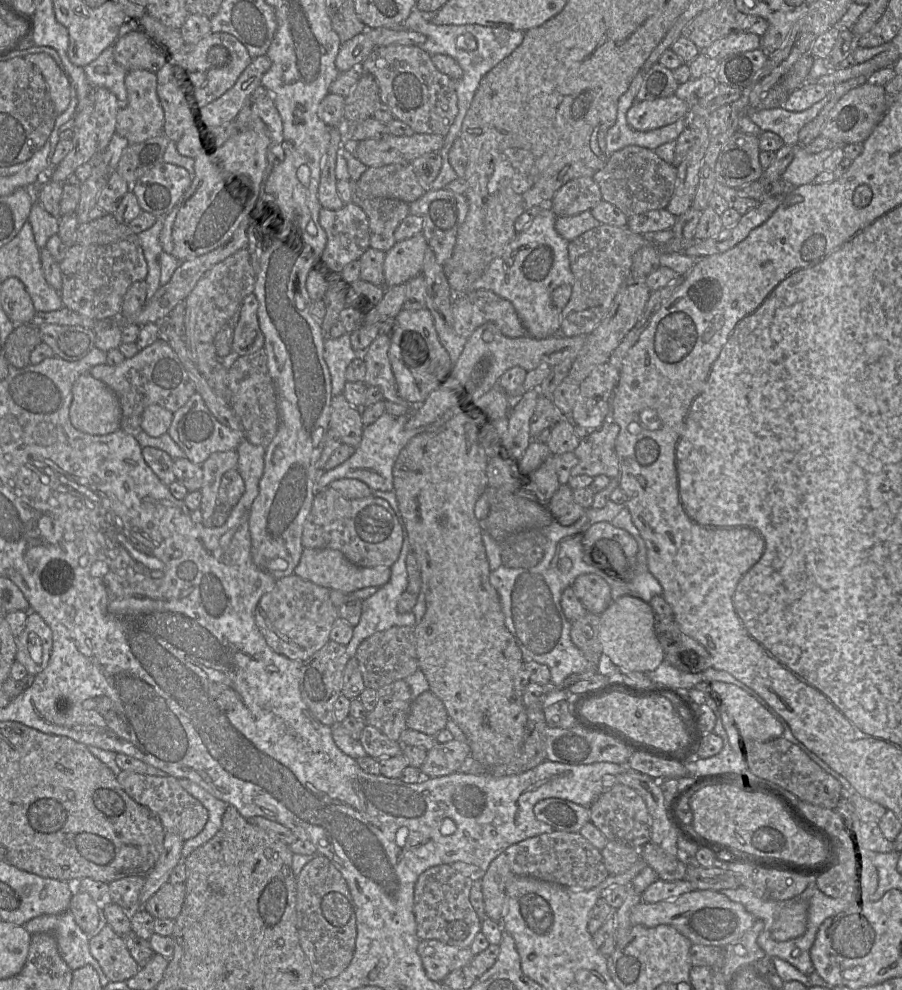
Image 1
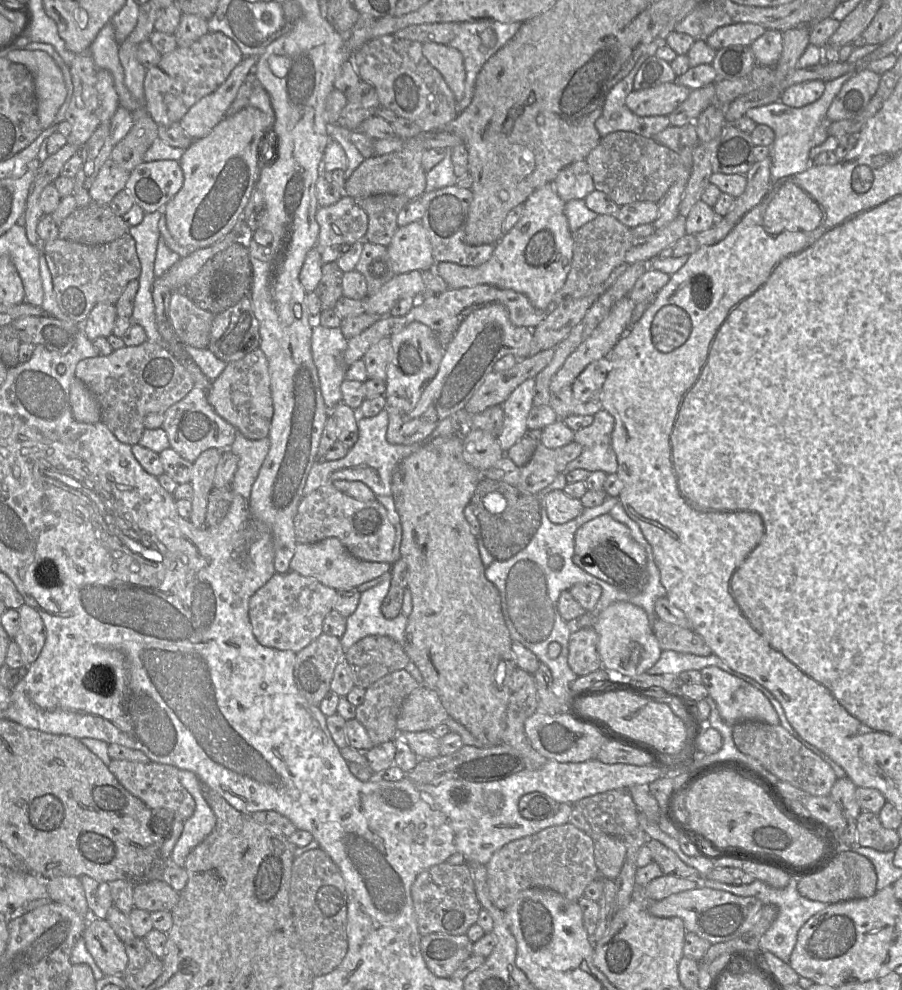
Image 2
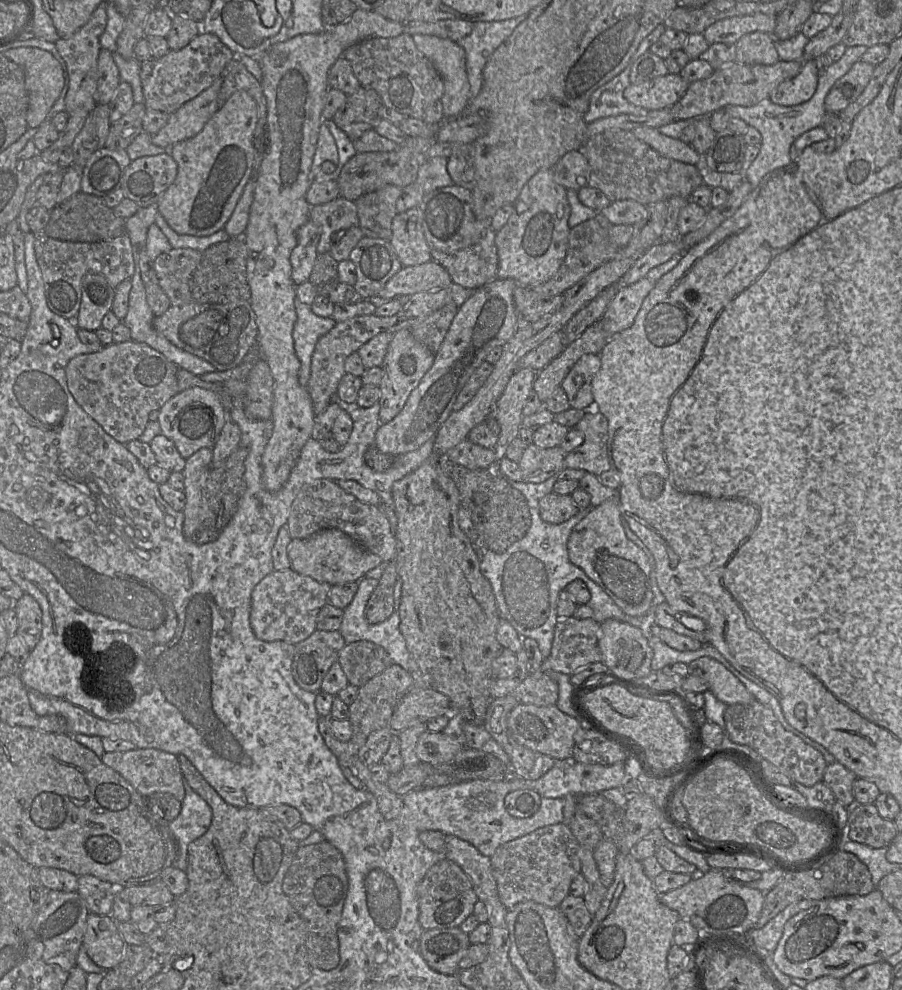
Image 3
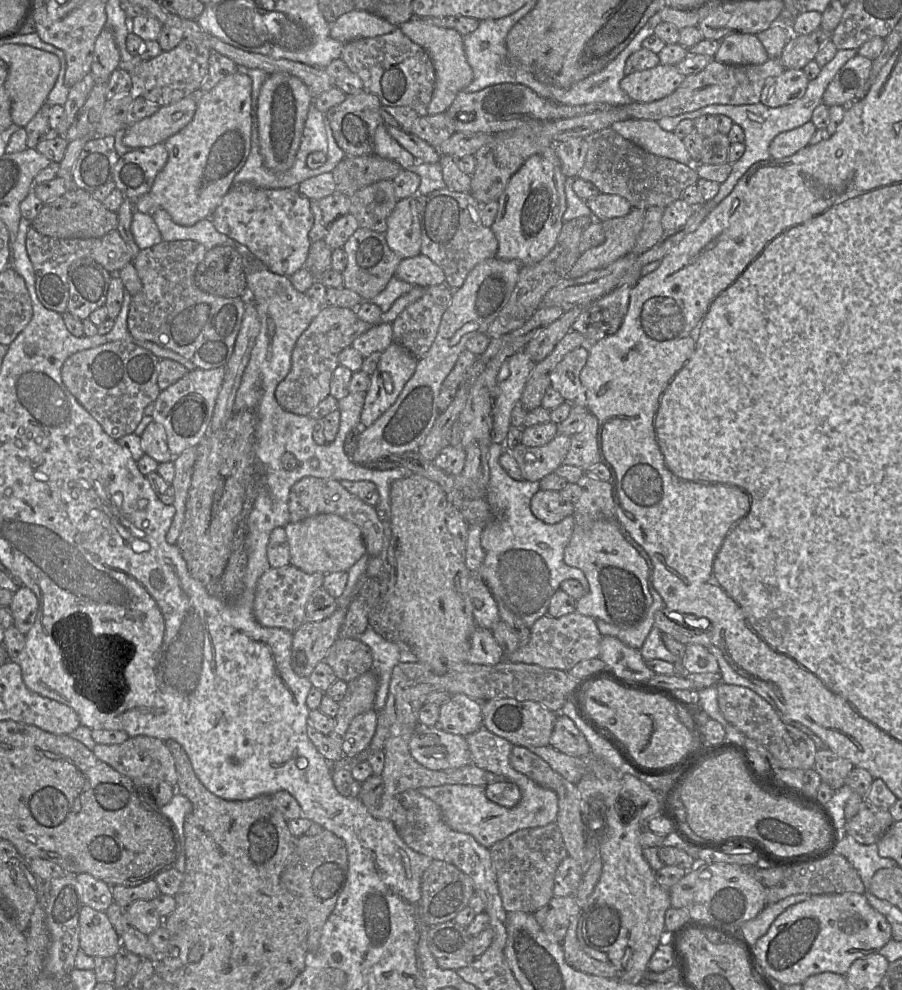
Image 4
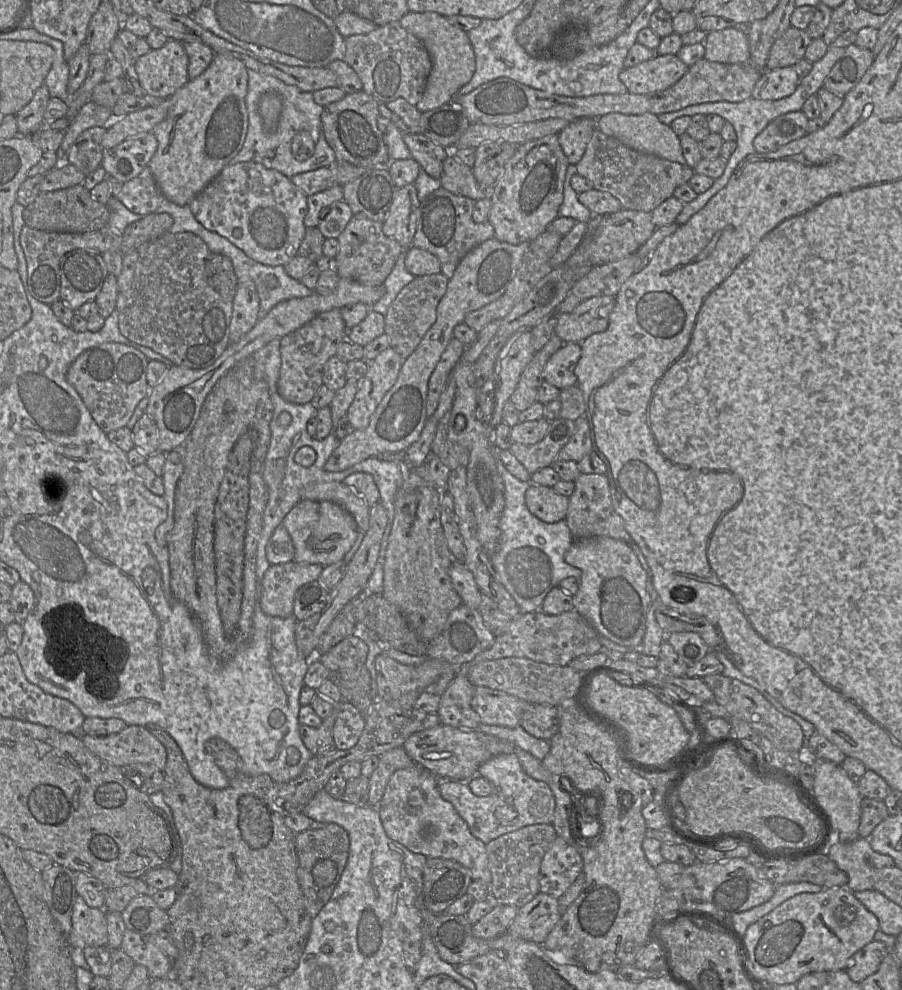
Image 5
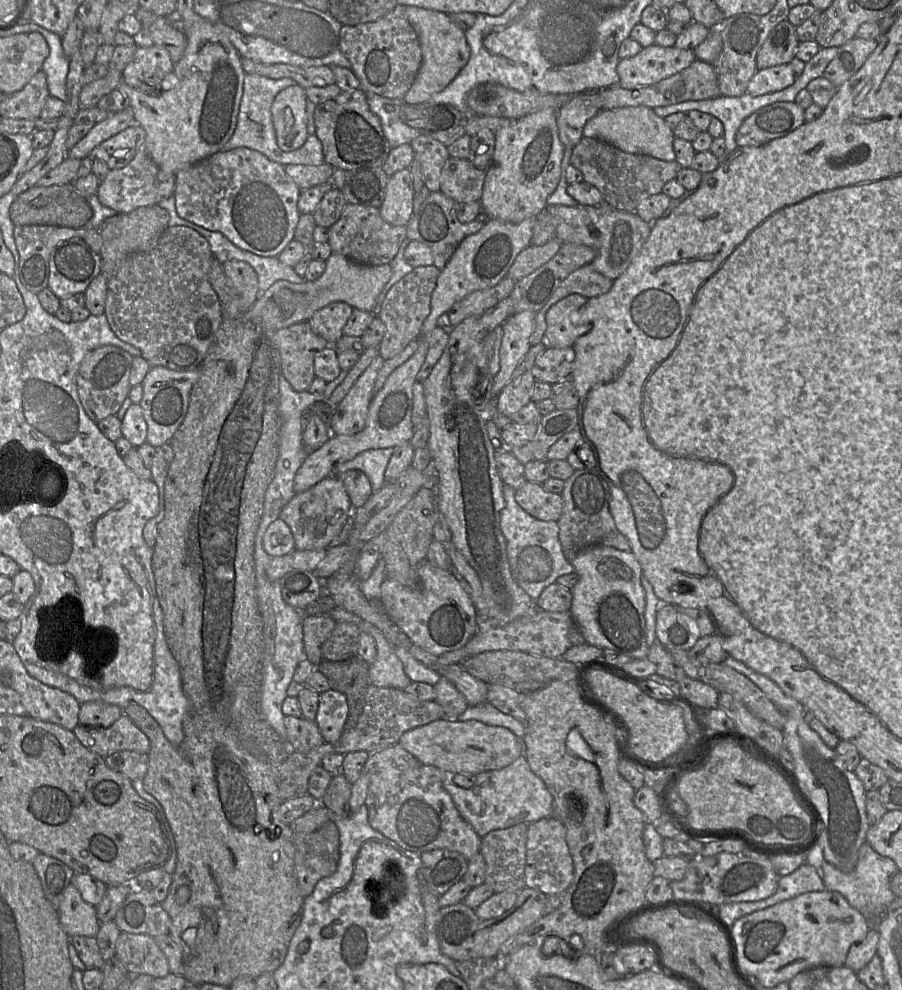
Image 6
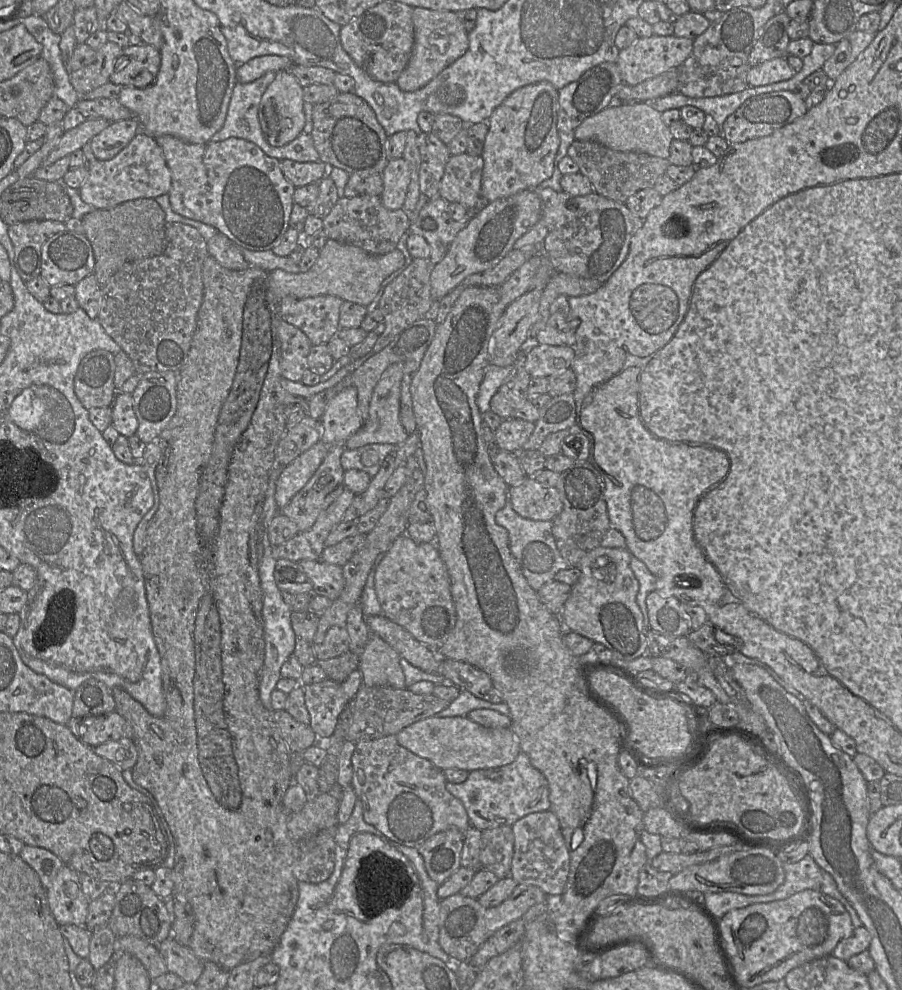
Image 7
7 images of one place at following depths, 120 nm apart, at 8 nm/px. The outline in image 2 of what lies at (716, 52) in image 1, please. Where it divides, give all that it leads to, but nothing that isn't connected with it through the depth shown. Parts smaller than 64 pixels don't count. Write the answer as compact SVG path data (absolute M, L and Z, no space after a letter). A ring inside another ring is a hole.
M732 24L718 28L706 39L706 43L715 51L735 45L750 47L765 32L766 29L757 24Z

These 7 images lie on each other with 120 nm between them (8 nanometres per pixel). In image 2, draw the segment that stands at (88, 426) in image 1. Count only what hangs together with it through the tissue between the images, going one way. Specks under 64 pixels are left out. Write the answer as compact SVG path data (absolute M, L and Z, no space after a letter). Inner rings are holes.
M77 378L70 387L70 406L76 421L88 424L101 422L101 410L97 400Z

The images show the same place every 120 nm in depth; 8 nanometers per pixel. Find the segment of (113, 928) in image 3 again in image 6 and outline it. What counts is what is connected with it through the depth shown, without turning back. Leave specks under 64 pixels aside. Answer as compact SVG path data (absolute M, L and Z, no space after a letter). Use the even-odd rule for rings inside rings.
M73 883L66 888L57 912L60 924L69 937L96 937L100 928L96 907L82 899Z

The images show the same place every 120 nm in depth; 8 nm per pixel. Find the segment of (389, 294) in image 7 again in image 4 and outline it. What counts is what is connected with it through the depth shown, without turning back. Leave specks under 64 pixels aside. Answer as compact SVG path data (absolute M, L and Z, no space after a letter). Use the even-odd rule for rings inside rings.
M446 284L426 288L424 295L393 321L393 341L416 358L430 349L440 326L443 313L449 307L453 290Z

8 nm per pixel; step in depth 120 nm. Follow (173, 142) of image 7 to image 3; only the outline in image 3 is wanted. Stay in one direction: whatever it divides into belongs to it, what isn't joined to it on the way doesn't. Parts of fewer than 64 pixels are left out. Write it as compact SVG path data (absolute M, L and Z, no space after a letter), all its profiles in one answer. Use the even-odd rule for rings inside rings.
M309 220L297 231L297 245L292 250L290 262L291 277L295 285L309 281L317 253L320 238L319 228Z

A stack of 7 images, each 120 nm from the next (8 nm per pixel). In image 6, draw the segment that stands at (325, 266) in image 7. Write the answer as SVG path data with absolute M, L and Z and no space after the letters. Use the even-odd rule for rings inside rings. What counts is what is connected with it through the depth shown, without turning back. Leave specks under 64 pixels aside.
M332 253L326 260L326 268L324 273L317 280L307 281L303 283L292 283L286 280L279 280L275 282L268 290L260 293L259 298L255 304L244 314L245 319L250 319L252 322L259 322L259 324L266 331L277 331L281 328L287 328L293 324L307 322L312 315L319 309L333 303L344 302L353 308L372 312L378 295L389 281L392 275L392 268L390 264L379 266L369 266L355 263L341 254Z

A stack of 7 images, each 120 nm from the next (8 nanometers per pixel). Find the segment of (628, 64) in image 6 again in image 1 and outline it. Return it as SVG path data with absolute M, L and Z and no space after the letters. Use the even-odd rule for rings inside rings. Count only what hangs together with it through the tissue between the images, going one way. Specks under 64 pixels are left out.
M672 95L655 100L635 102L627 111L629 125L637 131L650 131L686 118L691 105Z

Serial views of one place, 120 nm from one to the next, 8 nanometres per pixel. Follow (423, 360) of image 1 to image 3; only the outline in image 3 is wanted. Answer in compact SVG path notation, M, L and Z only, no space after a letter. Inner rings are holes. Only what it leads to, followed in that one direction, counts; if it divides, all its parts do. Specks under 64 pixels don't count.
M405 328L392 335L383 363L382 378L379 384L380 423L392 420L405 406L411 392L419 385L425 373L432 367L435 353L416 340L410 329Z

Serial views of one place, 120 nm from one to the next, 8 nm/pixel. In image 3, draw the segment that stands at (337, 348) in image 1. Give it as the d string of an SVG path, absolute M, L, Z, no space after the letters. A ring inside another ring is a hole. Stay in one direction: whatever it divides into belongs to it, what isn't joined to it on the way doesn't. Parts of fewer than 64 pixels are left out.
M295 298L297 320L293 328L295 353L300 361L299 382L306 387L310 378L312 354L317 341L334 326L333 318L323 318L315 315L309 305Z

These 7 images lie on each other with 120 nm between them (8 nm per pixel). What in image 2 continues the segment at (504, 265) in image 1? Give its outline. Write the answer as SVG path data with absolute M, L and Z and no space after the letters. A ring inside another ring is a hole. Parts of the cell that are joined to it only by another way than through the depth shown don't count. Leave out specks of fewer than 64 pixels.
M553 183L542 186L524 202L521 218L494 245L488 262L478 267L439 262L435 263L435 272L444 280L448 288L459 289L487 284L501 289L510 289L524 294L536 309L549 312L556 304L555 295L563 287L572 263L573 240L564 213L565 204L555 192Z

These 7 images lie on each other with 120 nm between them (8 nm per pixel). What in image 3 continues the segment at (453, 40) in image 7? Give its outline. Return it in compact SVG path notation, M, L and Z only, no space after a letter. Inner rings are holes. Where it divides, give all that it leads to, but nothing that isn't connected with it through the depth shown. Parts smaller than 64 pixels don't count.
M415 34L412 38L443 80L444 120L459 116L469 102L470 90L464 49L455 41L434 35Z

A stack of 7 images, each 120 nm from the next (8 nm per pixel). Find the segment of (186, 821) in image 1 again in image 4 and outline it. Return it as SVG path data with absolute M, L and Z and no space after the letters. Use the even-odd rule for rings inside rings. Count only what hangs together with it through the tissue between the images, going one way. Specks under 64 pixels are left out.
M144 735L129 737L121 744L96 744L92 752L95 757L132 781L139 777L152 777L165 781L176 789L177 772L174 758L165 742L158 738Z

